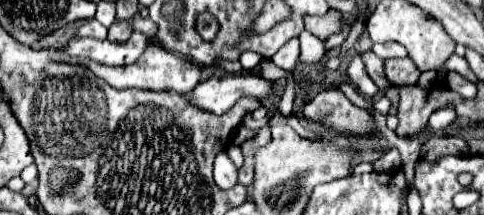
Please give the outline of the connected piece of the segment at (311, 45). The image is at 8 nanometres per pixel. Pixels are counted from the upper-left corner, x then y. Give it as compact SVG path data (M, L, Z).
M304 30L300 34L300 62L302 64L320 64L326 54L324 42L316 38L312 32Z

